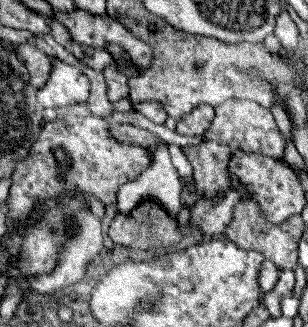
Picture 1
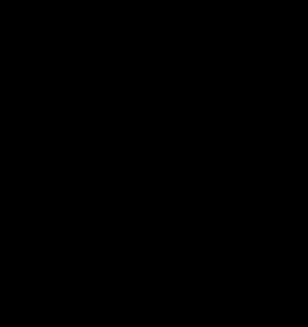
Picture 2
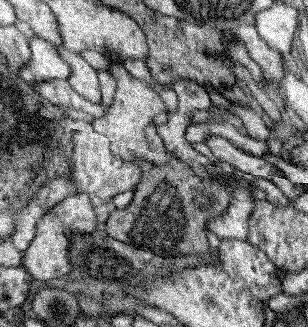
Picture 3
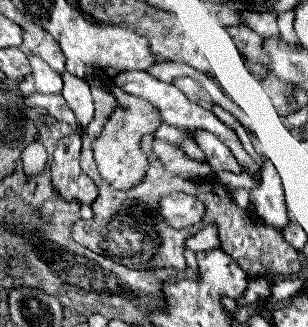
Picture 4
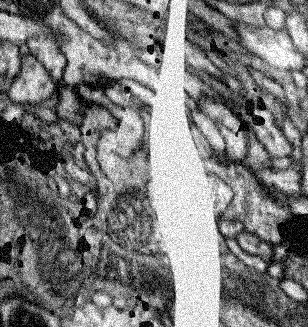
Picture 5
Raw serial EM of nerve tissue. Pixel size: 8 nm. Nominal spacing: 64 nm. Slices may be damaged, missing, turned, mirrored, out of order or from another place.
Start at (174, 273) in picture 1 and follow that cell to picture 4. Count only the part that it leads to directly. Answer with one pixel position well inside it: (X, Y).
(196, 320)

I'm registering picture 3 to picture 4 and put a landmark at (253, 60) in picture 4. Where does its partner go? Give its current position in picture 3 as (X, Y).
(220, 68)

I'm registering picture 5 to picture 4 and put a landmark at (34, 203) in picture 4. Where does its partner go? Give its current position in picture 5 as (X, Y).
(48, 195)

